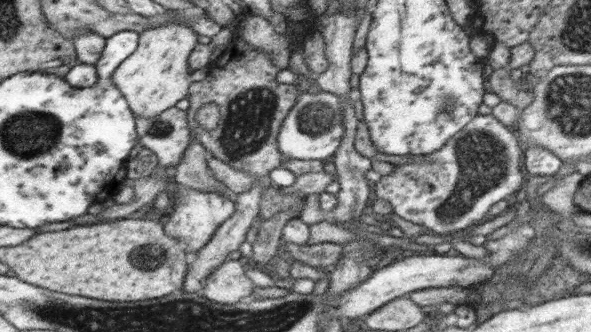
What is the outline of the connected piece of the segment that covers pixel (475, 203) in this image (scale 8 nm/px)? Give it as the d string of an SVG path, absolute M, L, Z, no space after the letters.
M492 113L477 114L459 133L447 140L440 150L430 154L407 155L407 163L395 165L393 174L383 176L375 184L374 196L389 202L393 213L411 223L424 226L435 234L453 234L472 229L487 219L491 206L512 196L521 188L521 143L514 129L503 125Z

